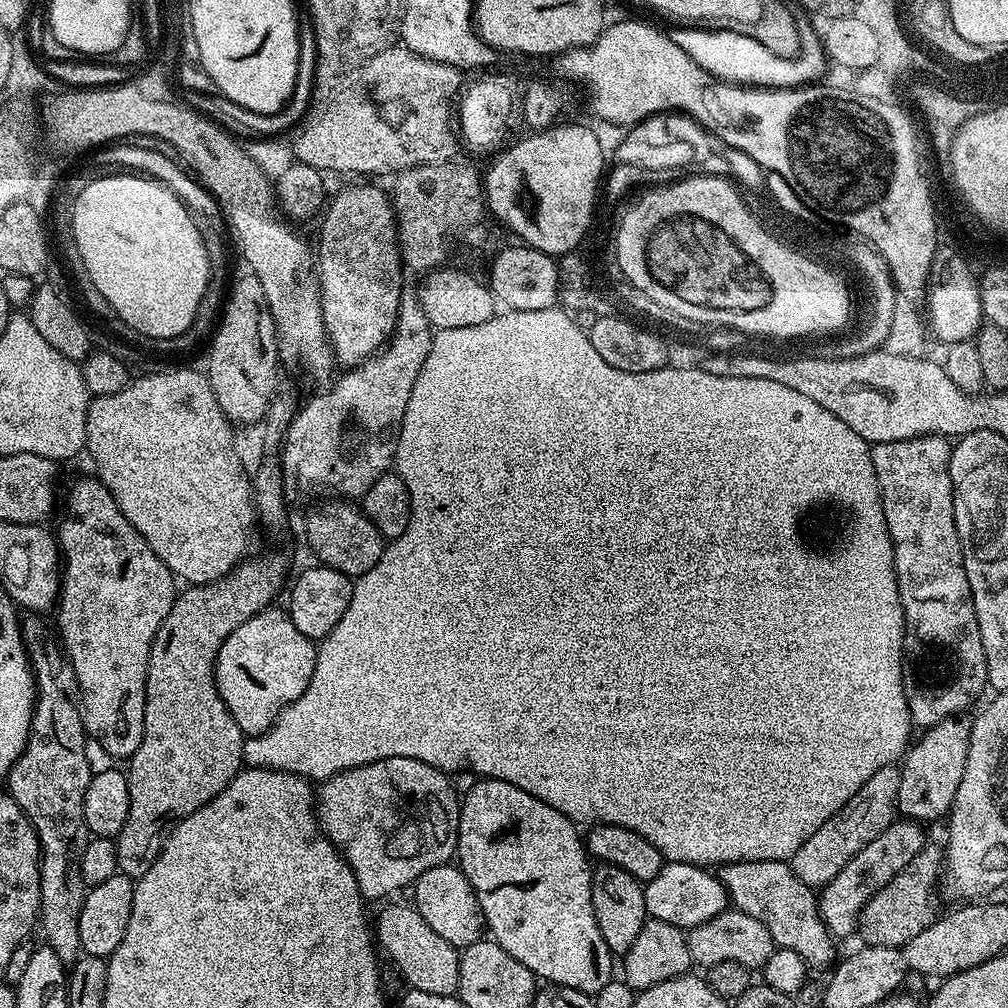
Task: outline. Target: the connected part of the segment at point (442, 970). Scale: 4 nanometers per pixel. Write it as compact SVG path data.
M411 903L388 904L374 920L374 936L379 947L396 963L402 979L408 983L409 989L426 994L442 994L456 996L458 993L458 966L460 952L446 938L442 938L430 926L426 926L426 918Z

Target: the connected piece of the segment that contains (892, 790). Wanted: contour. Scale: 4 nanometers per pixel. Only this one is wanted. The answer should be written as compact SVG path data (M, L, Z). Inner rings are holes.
M896 764L878 770L878 774L874 774L862 786L862 790L858 790L858 794L854 794L854 798L842 806L842 810L838 810L838 814L822 822L822 826L818 826L818 830L814 830L814 834L810 834L810 838L798 846L790 863L794 874L803 884L813 890L823 888L830 878L834 878L834 874L838 874L838 870L842 870L842 866L846 866L846 862L850 862L850 858L854 858L854 854L858 854L858 850L862 850L862 846L874 842L874 838L878 838L878 834L892 824L898 812L896 795L899 781L900 770Z

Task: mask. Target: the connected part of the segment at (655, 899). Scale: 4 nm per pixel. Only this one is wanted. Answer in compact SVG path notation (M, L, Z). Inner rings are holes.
M665 862L660 873L644 884L644 901L649 917L687 930L702 926L725 912L730 904L728 892L722 886L719 875L712 873L711 876L708 872L711 871L707 867L698 864Z

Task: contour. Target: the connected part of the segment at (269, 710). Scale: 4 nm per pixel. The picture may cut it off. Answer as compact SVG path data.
M269 606L263 612L254 614L254 618L242 622L242 626L238 626L238 630L224 640L216 659L216 689L245 737L260 736L267 732L281 710L287 704L294 703L306 686L310 686L310 678L316 669L317 645L300 633L283 607L276 607Z

